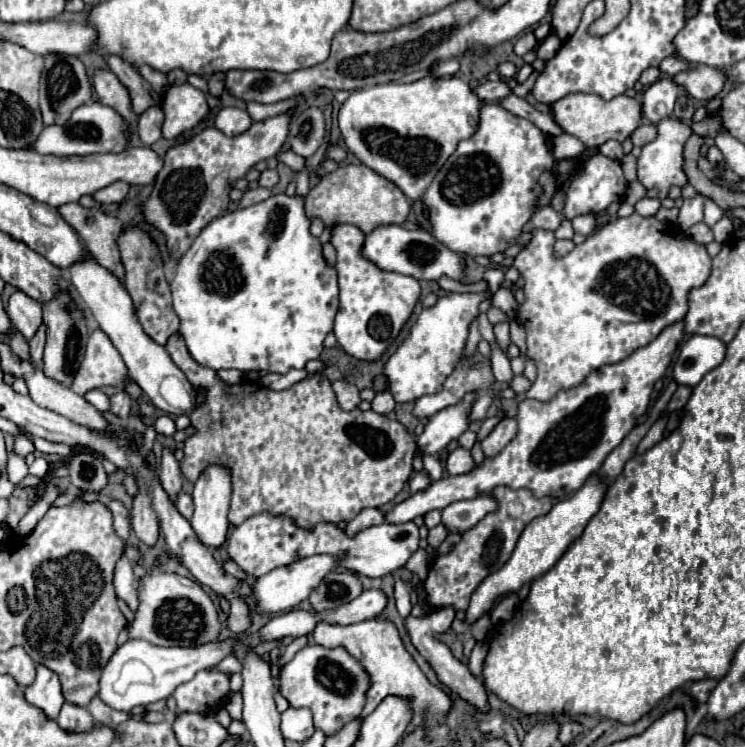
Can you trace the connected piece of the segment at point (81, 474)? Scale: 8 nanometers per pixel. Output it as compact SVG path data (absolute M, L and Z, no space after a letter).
M76 452L74 456L70 456L66 466L70 482L84 492L100 492L108 482L108 476L102 468L102 460L96 454Z

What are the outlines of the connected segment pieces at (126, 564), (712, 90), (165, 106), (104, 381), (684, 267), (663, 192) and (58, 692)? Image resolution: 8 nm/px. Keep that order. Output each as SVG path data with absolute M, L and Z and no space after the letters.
M126 554L120 556L114 568L114 588L118 598L122 598L130 610L136 610L138 598L136 598L136 586L134 586L134 572L132 572L132 562L126 558Z
M692 64L688 72L676 74L672 76L672 80L682 84L688 90L688 94L694 96L696 100L710 100L720 94L726 76L716 68L704 64Z
M188 82L180 86L168 86L162 96L162 110L164 110L164 138L172 140L184 132L194 130L200 122L210 116L210 108L206 104L206 94Z
M92 330L90 340L86 344L84 360L74 376L74 384L72 390L80 396L84 396L88 390L94 390L98 386L122 386L122 380L128 376L128 368L124 366L124 360L120 358L120 352L112 346L112 340L100 330Z
M636 212L632 216L628 216L628 218L616 218L614 222L608 222L606 226L598 228L594 234L590 234L582 244L578 244L564 258L554 258L553 237L555 237L553 231L536 230L534 236L532 236L532 240L530 240L530 244L516 256L516 260L512 264L524 276L524 294L526 294L526 300L518 308L518 322L526 328L526 354L524 356L528 360L532 360L536 364L536 368L538 368L538 378L532 384L532 388L524 394L524 398L534 398L534 400L542 400L542 402L554 398L556 392L560 392L562 388L574 388L574 386L582 384L584 378L592 370L596 370L596 368L600 368L604 364L614 364L614 362L620 362L620 360L628 358L634 350L650 344L664 328L668 328L668 326L684 320L684 316L688 312L686 294L694 286L702 286L706 282L708 274L710 274L710 256L708 256L708 252L706 252L706 248L702 244L698 244L692 238L688 238L688 234L684 234L684 230L678 228L678 226L674 226L674 224L670 224L670 228L668 228L668 224L658 222L656 218L644 218L644 216L636 214Z
M664 118L664 122L658 122L656 128L658 128L656 140L646 144L638 158L638 182L646 190L656 190L658 198L664 200L668 198L668 190L672 186L684 188L688 184L688 178L684 174L684 144L692 136L692 128L676 118Z
M38 664L36 670L38 670L38 676L34 684L24 690L24 696L32 706L44 710L48 718L56 718L56 714L60 712L60 706L64 704L60 680L56 678L56 672L48 670L44 664Z

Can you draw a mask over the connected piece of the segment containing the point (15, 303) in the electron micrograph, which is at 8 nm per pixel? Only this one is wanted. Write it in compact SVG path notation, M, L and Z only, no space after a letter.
M16 290L8 300L8 316L12 326L26 338L32 340L36 330L42 326L42 308L40 302L26 296L24 292Z

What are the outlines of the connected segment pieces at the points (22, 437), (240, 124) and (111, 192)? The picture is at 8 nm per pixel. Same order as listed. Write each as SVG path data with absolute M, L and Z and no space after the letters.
M20 430L20 434L14 434L14 454L18 454L20 458L26 458L28 454L34 454L34 452L36 448L26 430Z
M222 108L216 114L216 122L218 130L222 130L226 136L238 136L238 132L248 130L248 126L252 124L252 118L246 110L242 108Z
M114 182L98 192L94 192L92 196L102 202L102 204L110 204L110 202L122 202L126 196L128 196L128 190L130 190L130 184L126 182Z

